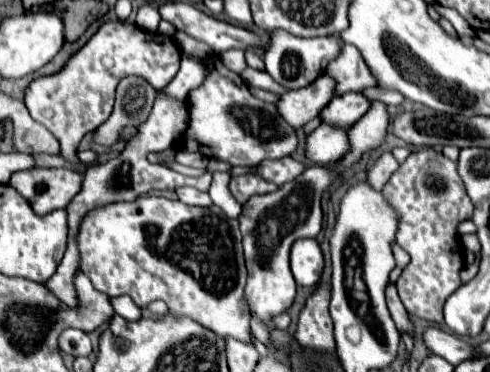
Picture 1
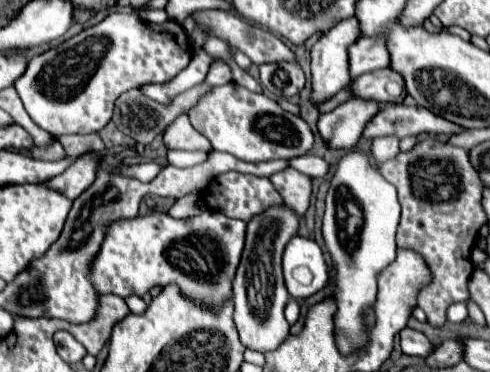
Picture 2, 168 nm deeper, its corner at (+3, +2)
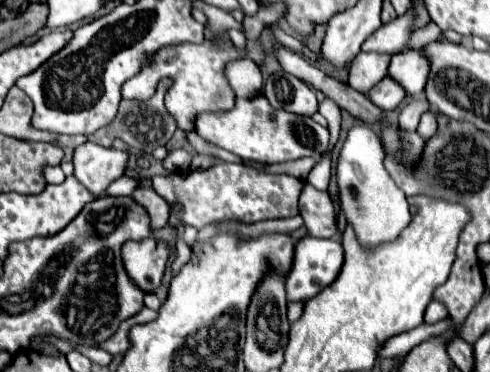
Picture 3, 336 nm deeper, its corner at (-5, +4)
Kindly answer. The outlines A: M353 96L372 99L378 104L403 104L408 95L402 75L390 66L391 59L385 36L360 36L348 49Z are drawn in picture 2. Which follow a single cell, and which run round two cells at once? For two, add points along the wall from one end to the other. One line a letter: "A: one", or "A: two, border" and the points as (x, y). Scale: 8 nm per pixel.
A: two, border (389, 66), (364, 72), (353, 80)

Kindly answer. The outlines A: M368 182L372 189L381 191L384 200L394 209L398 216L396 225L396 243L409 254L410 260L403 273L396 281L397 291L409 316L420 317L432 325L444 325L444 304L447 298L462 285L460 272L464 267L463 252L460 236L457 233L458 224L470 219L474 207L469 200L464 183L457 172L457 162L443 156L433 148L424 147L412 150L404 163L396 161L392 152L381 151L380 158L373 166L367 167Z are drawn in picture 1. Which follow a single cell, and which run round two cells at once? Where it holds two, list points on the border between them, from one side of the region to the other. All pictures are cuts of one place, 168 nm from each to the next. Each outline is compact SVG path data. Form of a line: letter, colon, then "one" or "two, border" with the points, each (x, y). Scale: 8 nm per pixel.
A: two, border (400, 164), (392, 172), (381, 190)

